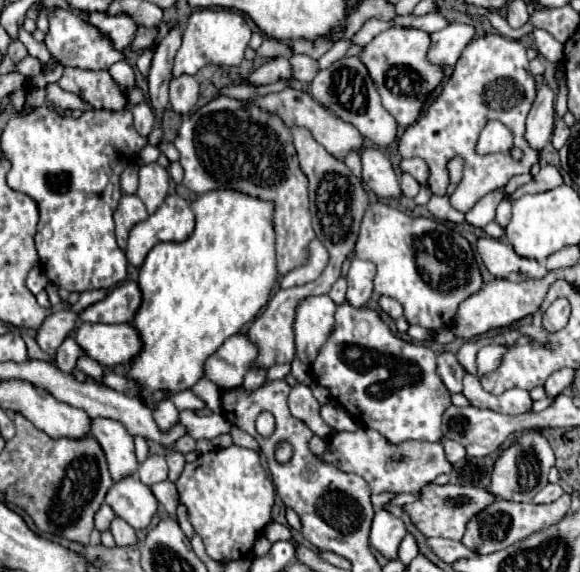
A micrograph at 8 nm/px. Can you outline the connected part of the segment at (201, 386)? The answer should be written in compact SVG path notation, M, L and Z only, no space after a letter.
M202 378L202 380L198 380L194 384L192 390L206 402L208 410L212 410L212 412L222 410L222 406L220 406L220 390L218 390L218 386L214 382L210 382L208 378Z

